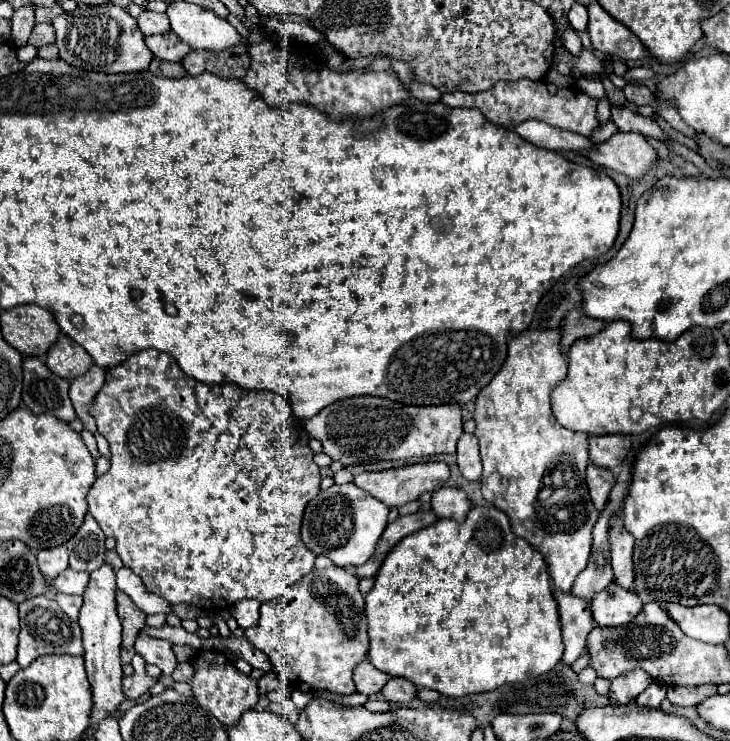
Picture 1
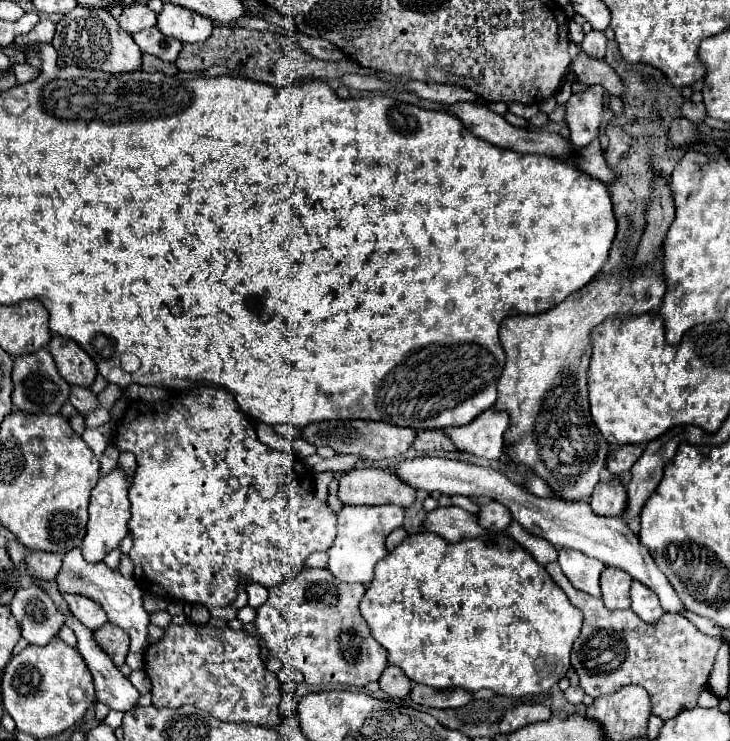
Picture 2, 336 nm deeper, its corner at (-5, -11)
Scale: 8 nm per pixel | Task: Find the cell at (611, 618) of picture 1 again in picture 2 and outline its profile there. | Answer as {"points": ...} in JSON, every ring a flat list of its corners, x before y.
{"points":[[605,567,601,573,601,593,603,593,603,603,609,611,617,609,629,609,631,607,631,597,629,597,629,585,631,579,625,575,621,569]]}

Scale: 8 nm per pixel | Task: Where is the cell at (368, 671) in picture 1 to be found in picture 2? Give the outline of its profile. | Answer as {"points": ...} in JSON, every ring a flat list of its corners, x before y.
{"points":[[387,665,385,671,379,677,379,687,383,693,387,693,389,697,397,697,397,699,405,699,411,691,411,681,401,673,399,667]]}

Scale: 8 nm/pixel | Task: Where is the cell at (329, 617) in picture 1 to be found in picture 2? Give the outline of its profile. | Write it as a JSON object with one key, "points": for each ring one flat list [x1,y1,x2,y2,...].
{"points":[[303,569,299,575,291,577,289,581,273,587,269,591,269,599,257,609,257,617,255,617,255,629,257,629,257,635,261,637,261,641,265,643,267,647,267,657,277,657,281,663,289,663,293,665,295,669,299,669,303,675,305,675,305,683,309,685,315,685,317,689,337,689,337,687,345,687,345,685,355,685,355,687,363,687,367,685,369,681,377,681,381,677,381,671,387,667,387,649,381,647,373,637,371,637,371,629,367,627,365,619,361,617,359,613,359,601,361,597,365,595,365,585,361,583,343,583,339,579,333,579,333,575,327,571,327,569]]}

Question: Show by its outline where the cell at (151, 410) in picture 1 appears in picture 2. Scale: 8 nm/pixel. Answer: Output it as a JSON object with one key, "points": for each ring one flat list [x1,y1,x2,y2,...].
{"points":[[201,385,201,387,189,387,185,391,169,395,163,401,153,401,153,403,133,401,125,409,123,419,117,423,117,433,115,433,113,445,117,447,119,453,129,451,137,459,137,471,135,471,131,487,129,487,129,501,131,501,129,533,133,535,133,549,129,551,129,557,135,565,133,577,143,591,155,593,159,597,179,599,179,601,185,601,185,603,199,603,199,605,205,605,205,607,225,607,237,597,239,587,251,585,251,583,261,583,267,589,271,589,271,587,283,583,285,579,295,577,303,569,303,565,305,565,305,561,311,553,327,551,333,545,337,513,331,511,329,505,325,505,323,501,319,501,315,497,313,479,307,473,307,469,303,469,301,462,300,469,295,467,298,462,295,461,292,454,275,451,275,449,263,445,257,439,253,421,237,407,237,401,225,389]]}

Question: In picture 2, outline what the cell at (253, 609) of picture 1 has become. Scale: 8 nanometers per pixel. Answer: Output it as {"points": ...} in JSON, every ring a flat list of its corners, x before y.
{"points":[[253,583,253,585,247,587,247,597,249,597,247,605,253,607,253,609,259,609,265,603,265,599,267,599,267,589,263,585]]}

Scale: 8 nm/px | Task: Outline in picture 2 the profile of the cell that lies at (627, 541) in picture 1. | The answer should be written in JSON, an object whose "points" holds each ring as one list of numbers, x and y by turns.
{"points":[[637,581,631,583,631,601,633,601,631,609,645,623,655,623,663,615,657,595,653,595,653,591,649,591,649,587,645,587,643,583,637,583]]}

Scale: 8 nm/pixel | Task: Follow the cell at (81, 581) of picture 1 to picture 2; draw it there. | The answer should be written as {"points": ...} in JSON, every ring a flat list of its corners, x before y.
{"points":[[65,593,63,597,65,597,71,613,73,613,85,627,89,627,91,631,97,631,97,629,107,621,107,615,105,615,103,607,101,607,97,601,89,599,89,597,85,597,85,595,73,595,73,593]]}

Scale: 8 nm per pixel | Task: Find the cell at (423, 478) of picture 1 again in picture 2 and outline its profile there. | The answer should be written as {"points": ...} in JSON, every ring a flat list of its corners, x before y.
{"points":[[351,469,339,479,339,501,345,505,385,505,393,503,409,507,415,501,417,491,407,483,401,483,391,469]]}

